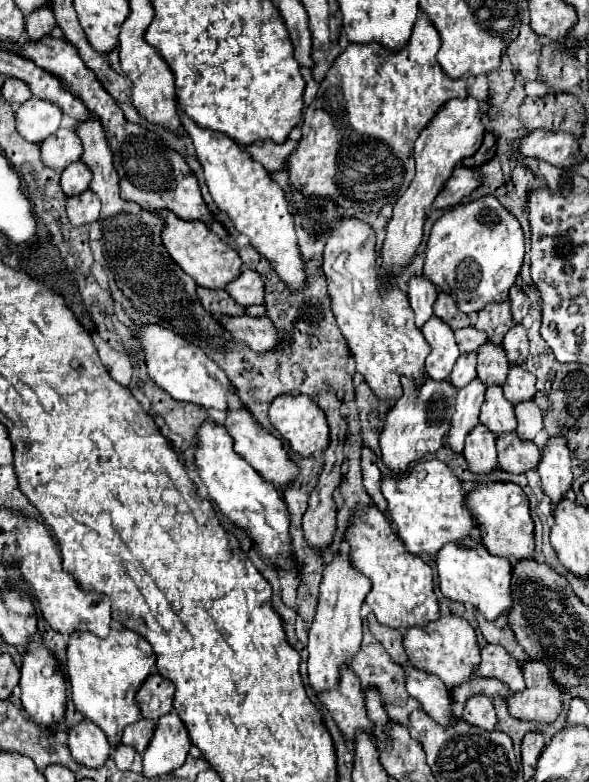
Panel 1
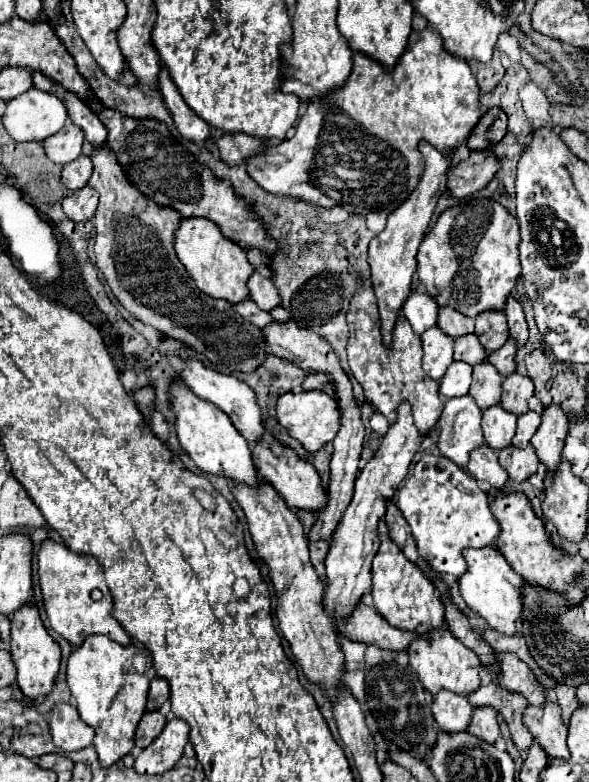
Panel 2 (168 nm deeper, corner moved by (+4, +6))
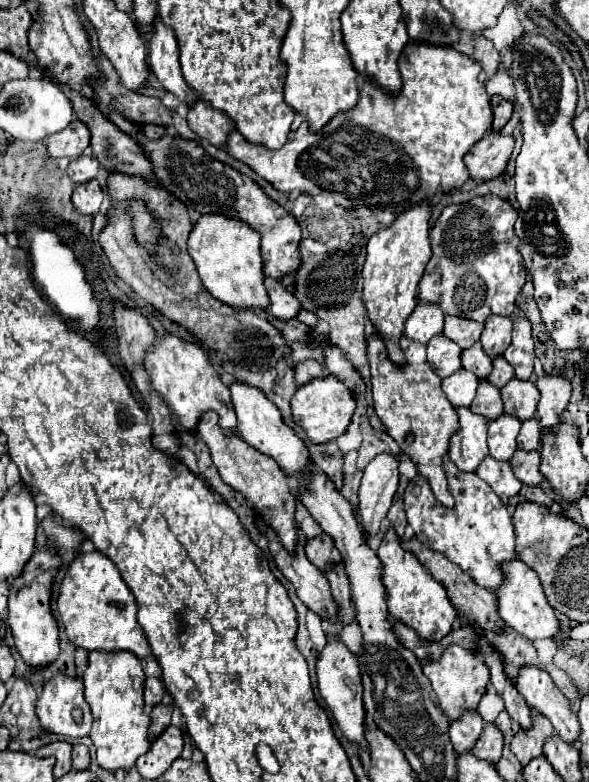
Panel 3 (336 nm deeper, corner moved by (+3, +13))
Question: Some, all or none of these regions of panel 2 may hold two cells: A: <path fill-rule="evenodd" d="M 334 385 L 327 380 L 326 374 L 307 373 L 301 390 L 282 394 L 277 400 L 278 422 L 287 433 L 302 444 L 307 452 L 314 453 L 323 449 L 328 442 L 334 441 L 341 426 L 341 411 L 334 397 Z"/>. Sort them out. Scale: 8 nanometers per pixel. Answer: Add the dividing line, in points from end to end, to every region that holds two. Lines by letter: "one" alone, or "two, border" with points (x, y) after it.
A: two, border (301, 390), (323, 390), (333, 395)

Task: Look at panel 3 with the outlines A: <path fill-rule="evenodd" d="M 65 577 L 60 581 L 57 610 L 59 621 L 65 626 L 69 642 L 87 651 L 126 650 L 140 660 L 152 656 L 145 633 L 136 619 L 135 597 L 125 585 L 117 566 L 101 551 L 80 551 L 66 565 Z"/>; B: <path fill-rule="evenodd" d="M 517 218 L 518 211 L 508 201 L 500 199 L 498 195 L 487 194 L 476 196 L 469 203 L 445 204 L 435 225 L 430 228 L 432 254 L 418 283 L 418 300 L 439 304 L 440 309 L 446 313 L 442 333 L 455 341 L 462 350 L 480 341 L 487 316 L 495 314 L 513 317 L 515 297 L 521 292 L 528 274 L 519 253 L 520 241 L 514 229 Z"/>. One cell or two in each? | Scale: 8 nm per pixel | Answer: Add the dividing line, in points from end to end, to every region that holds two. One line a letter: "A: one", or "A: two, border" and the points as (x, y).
A: one
B: two, border (446, 314), (465, 316), (483, 323)

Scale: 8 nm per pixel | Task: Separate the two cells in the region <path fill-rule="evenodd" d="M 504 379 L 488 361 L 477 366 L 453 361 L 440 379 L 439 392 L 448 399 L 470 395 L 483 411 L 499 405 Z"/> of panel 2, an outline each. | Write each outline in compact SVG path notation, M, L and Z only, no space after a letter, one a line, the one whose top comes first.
M453 361L439 382L439 392L446 398L458 398L469 395L473 379L473 366L462 361Z
M488 361L473 366L469 395L472 396L480 411L499 405L504 379Z

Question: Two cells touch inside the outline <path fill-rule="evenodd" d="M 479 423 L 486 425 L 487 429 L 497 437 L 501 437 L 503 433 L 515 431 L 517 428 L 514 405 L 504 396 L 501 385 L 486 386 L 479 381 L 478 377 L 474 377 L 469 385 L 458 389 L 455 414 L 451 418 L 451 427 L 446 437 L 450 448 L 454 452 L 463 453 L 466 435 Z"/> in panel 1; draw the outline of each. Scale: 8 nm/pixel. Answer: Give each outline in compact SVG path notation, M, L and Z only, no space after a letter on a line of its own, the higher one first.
M474 377L469 385L458 389L455 399L455 414L447 431L447 441L457 453L463 453L466 435L479 424L479 414L484 403L487 386Z
M501 385L487 386L484 403L480 409L479 423L486 425L497 437L516 430L514 405L504 396Z

